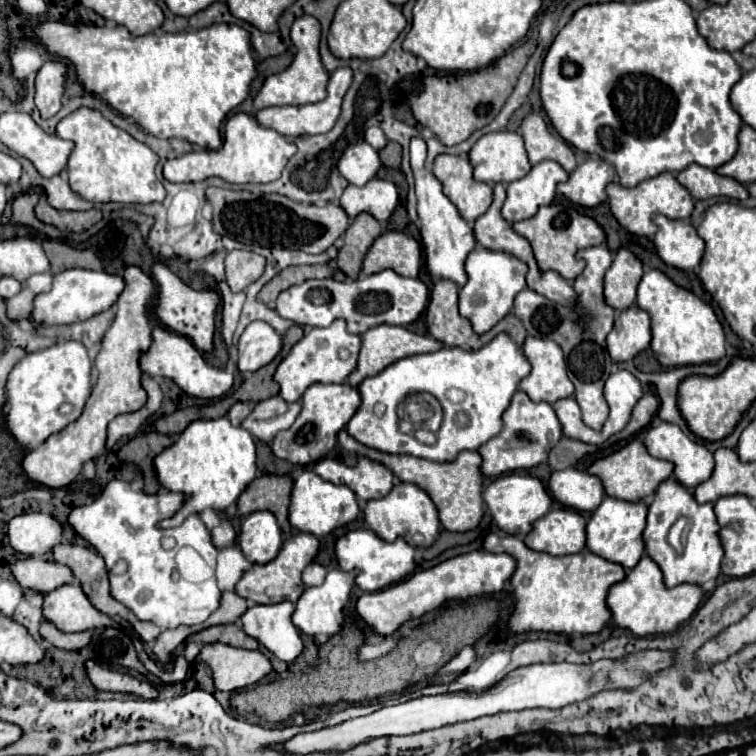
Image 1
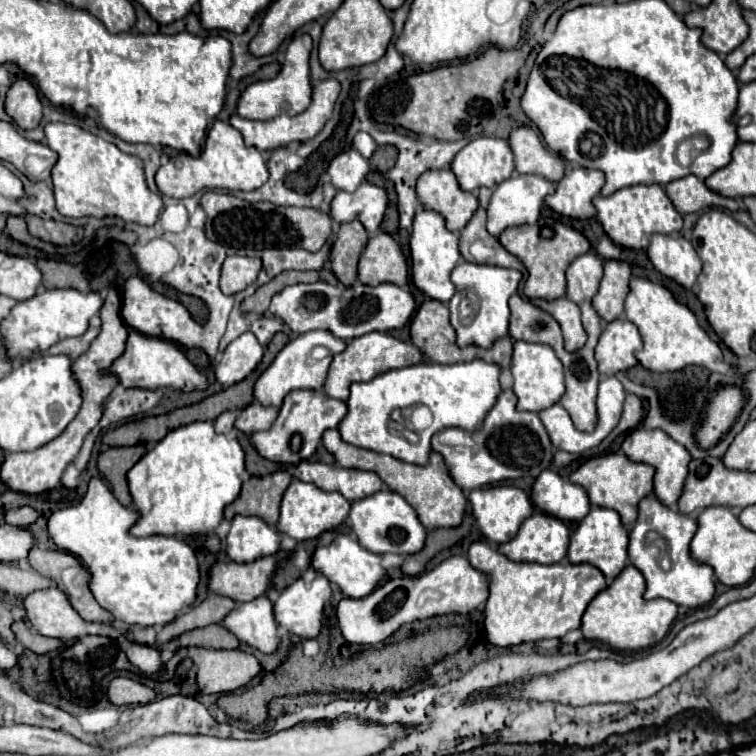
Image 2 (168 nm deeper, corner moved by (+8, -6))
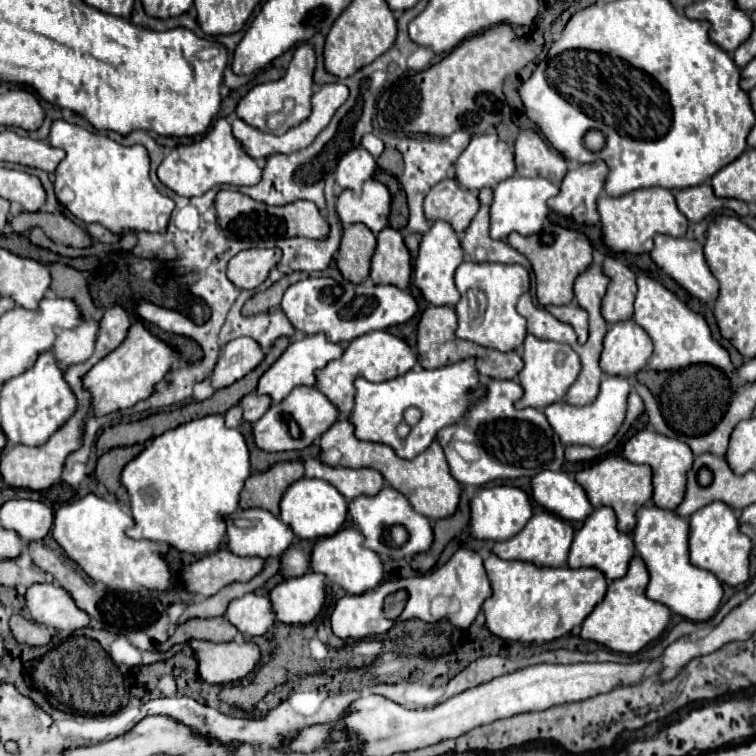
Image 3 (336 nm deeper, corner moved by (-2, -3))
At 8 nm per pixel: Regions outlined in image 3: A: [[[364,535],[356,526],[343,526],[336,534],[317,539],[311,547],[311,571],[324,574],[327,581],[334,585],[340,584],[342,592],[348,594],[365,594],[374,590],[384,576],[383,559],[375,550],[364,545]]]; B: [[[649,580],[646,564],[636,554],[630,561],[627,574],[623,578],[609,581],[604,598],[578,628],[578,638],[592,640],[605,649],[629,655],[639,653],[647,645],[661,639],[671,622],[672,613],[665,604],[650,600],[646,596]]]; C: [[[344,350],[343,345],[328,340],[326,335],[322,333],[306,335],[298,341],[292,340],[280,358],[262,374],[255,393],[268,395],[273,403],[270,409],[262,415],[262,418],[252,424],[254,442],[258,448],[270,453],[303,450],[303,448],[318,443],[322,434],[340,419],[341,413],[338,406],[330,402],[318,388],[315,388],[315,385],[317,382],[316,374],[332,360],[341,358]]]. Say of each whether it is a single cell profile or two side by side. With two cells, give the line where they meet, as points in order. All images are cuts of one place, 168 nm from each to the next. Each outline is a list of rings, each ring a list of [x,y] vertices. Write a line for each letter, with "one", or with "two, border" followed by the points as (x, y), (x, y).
A: one
B: one
C: two, border (314, 386), (296, 385), (282, 401), (273, 403)

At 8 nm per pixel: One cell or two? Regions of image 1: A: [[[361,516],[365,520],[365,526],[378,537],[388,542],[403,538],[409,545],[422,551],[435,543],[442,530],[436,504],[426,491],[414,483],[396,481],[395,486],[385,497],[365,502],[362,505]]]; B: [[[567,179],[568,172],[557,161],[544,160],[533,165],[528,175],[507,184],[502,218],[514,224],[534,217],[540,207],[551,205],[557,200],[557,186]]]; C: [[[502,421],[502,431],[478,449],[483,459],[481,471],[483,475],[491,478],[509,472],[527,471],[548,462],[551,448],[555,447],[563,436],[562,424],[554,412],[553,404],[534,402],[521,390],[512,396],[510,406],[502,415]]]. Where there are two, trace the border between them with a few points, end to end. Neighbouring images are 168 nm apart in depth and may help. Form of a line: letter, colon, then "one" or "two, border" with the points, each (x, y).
A: one
B: one
C: one

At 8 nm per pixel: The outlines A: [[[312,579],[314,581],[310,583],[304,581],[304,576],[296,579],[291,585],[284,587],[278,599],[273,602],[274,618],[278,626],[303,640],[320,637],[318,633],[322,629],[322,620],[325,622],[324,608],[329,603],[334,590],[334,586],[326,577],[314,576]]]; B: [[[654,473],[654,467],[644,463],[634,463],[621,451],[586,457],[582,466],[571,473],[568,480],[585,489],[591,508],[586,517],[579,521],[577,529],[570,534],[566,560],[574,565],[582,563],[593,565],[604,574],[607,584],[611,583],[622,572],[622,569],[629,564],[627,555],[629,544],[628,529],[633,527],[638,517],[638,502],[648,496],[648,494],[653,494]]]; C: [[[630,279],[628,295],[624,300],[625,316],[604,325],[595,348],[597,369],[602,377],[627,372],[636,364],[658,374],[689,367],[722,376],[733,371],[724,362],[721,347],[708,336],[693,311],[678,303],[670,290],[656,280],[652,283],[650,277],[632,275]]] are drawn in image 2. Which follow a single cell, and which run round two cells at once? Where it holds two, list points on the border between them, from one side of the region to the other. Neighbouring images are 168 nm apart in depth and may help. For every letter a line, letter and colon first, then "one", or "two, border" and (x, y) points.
A: one
B: two, border (591, 506), (597, 505), (611, 508), (627, 529)
C: two, border (624, 317), (636, 327), (642, 341), (641, 347), (635, 353), (635, 358), (639, 363)

